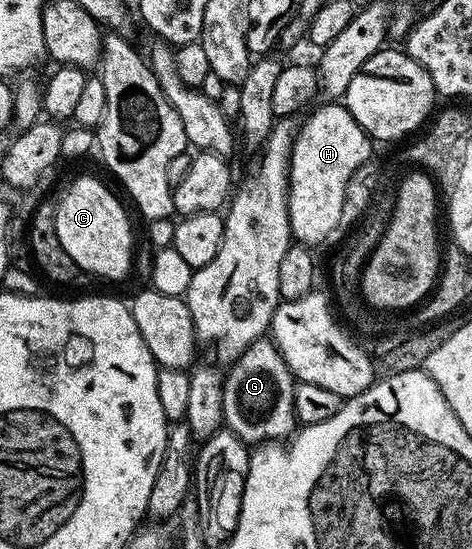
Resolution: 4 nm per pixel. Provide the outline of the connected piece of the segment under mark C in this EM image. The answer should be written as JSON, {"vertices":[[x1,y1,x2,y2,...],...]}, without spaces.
{"vertices":[[82,175,57,204,56,237,60,237,60,245,64,245,68,257,76,261,79,272,86,274,87,271,102,279,124,278,130,271,130,258,134,255,134,235,121,201,100,180]]}

